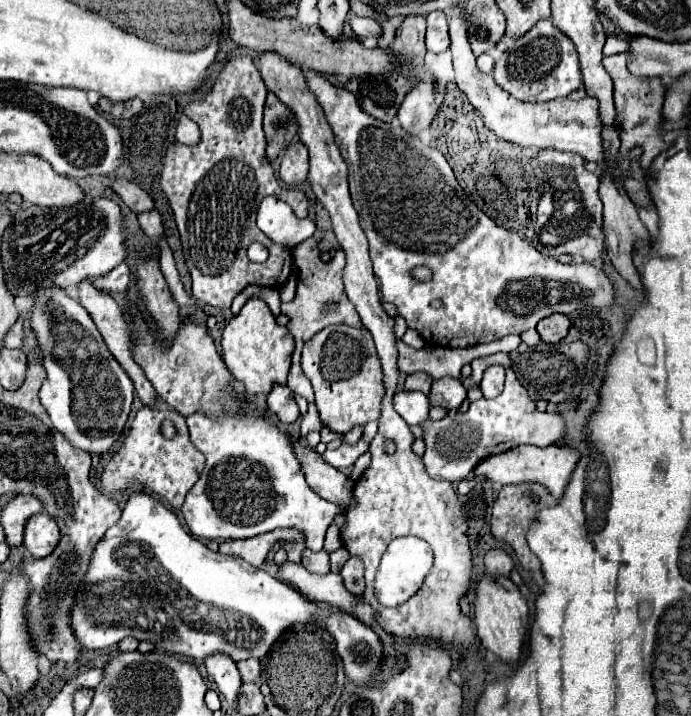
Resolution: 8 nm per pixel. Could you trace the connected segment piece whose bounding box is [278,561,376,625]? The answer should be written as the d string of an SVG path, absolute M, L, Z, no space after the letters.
M286 561L284 565L278 567L280 575L296 585L300 591L304 591L304 595L308 599L316 599L316 601L326 601L330 605L342 607L346 611L354 611L360 621L368 623L368 625L376 625L376 613L370 605L362 603L360 597L354 597L350 591L346 591L340 573L326 573L326 575L316 575L306 571L302 565L290 563Z

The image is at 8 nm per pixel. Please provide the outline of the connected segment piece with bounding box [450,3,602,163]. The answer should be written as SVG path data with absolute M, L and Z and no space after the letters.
M458 3L450 9L450 51L454 55L454 71L456 85L468 97L468 101L478 109L484 117L484 125L496 133L500 139L522 147L538 147L538 149L558 149L572 151L588 161L602 161L602 123L598 119L596 99L584 97L576 103L576 99L554 99L548 103L524 103L508 95L502 87L496 85L492 75L484 75L476 67L476 55L470 49L470 23L466 21L464 5Z

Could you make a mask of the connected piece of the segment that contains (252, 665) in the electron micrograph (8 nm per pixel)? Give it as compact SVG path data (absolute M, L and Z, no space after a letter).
M258 659L240 661L238 671L242 675L242 681L256 681L260 677L260 661Z

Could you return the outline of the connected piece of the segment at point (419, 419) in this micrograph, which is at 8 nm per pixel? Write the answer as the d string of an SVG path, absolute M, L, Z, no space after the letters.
M398 391L394 395L394 409L408 425L422 425L428 419L430 403L420 391Z

